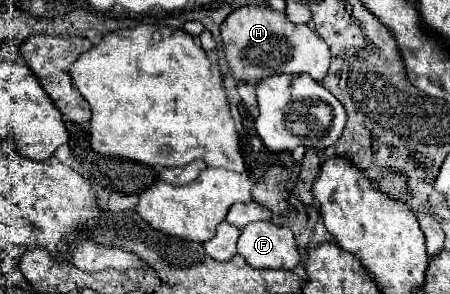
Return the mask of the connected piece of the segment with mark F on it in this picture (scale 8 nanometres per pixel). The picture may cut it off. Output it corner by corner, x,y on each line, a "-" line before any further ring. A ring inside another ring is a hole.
252,222
242,228
238,254
244,256
254,268
294,270
300,264
292,230
272,222

